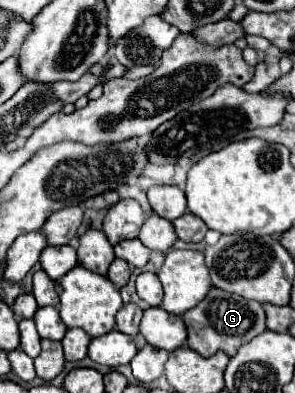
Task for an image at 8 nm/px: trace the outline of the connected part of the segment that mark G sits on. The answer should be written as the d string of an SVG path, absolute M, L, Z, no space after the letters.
M212 288L206 298L198 306L190 308L190 312L184 312L182 318L188 328L188 346L204 358L214 356L218 350L224 350L228 356L234 356L242 344L266 330L264 310L260 302L244 300L242 296L222 292L220 288Z

